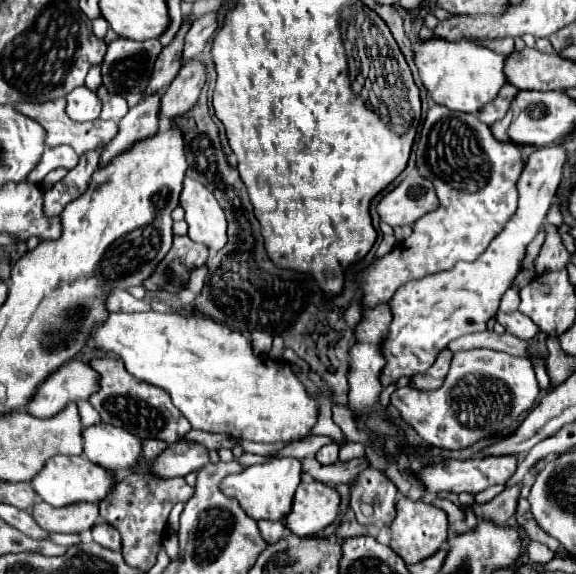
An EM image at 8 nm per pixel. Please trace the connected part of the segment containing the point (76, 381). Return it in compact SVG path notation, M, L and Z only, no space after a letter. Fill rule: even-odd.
M71 360L63 364L43 386L39 394L31 400L27 412L35 418L53 418L69 402L89 400L91 394L99 390L99 374L91 370L89 364L81 360Z

